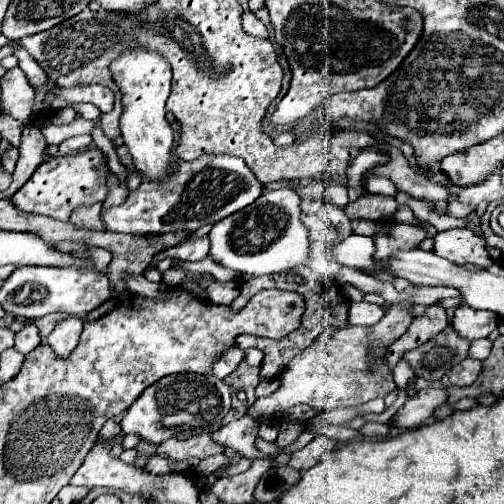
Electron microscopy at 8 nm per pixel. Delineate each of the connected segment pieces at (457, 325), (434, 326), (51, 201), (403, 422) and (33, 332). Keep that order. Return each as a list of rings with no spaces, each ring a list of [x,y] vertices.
[[[460,305],[456,309],[452,325],[458,331],[458,335],[466,337],[468,341],[474,341],[488,337],[494,331],[494,327],[498,325],[498,315],[490,311],[474,311],[468,305]]]
[[[430,305],[430,309],[426,311],[424,317],[416,317],[410,325],[410,329],[396,339],[396,343],[390,345],[388,349],[388,365],[390,369],[394,369],[394,365],[400,361],[400,357],[422,345],[424,341],[428,341],[430,337],[434,337],[438,331],[442,331],[448,325],[448,317],[446,317],[446,309],[440,305]]]
[[[88,147],[84,151],[50,157],[40,163],[28,183],[12,195],[14,205],[34,215],[46,215],[58,221],[68,221],[72,211],[82,205],[104,203],[108,195],[108,165],[104,153],[98,147]]]
[[[422,389],[406,399],[406,403],[390,419],[390,427],[414,429],[430,419],[432,411],[446,401],[446,389]]]
[[[26,323],[26,327],[24,327],[22,331],[18,331],[18,337],[16,337],[14,347],[16,347],[22,355],[28,355],[28,353],[32,353],[38,345],[40,345],[40,335],[38,335],[36,325],[34,325],[34,323]]]

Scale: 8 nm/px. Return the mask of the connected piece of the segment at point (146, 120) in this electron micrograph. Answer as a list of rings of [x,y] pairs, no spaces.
[[[124,51],[112,63],[112,75],[116,85],[122,91],[124,113],[120,117],[120,131],[124,137],[124,145],[130,149],[136,171],[142,179],[148,181],[166,181],[172,173],[172,143],[174,133],[170,123],[166,121],[166,99],[170,95],[170,79],[172,71],[164,57],[154,51]]]

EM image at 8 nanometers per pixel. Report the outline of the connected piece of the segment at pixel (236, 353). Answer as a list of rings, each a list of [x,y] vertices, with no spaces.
[[[232,345],[232,347],[228,347],[224,353],[220,353],[220,357],[216,357],[214,359],[214,363],[212,363],[212,373],[216,375],[216,377],[226,377],[226,375],[230,375],[234,369],[236,369],[236,365],[240,363],[244,359],[244,351],[240,349],[240,347],[236,347],[236,345]]]

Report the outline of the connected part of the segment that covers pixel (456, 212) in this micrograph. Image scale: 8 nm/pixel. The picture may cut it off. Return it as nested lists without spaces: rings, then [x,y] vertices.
[[[452,199],[450,203],[448,203],[448,209],[446,209],[446,215],[450,215],[450,217],[468,217],[472,213],[472,209],[468,207],[468,205],[462,205],[460,201],[456,201],[456,199]]]

